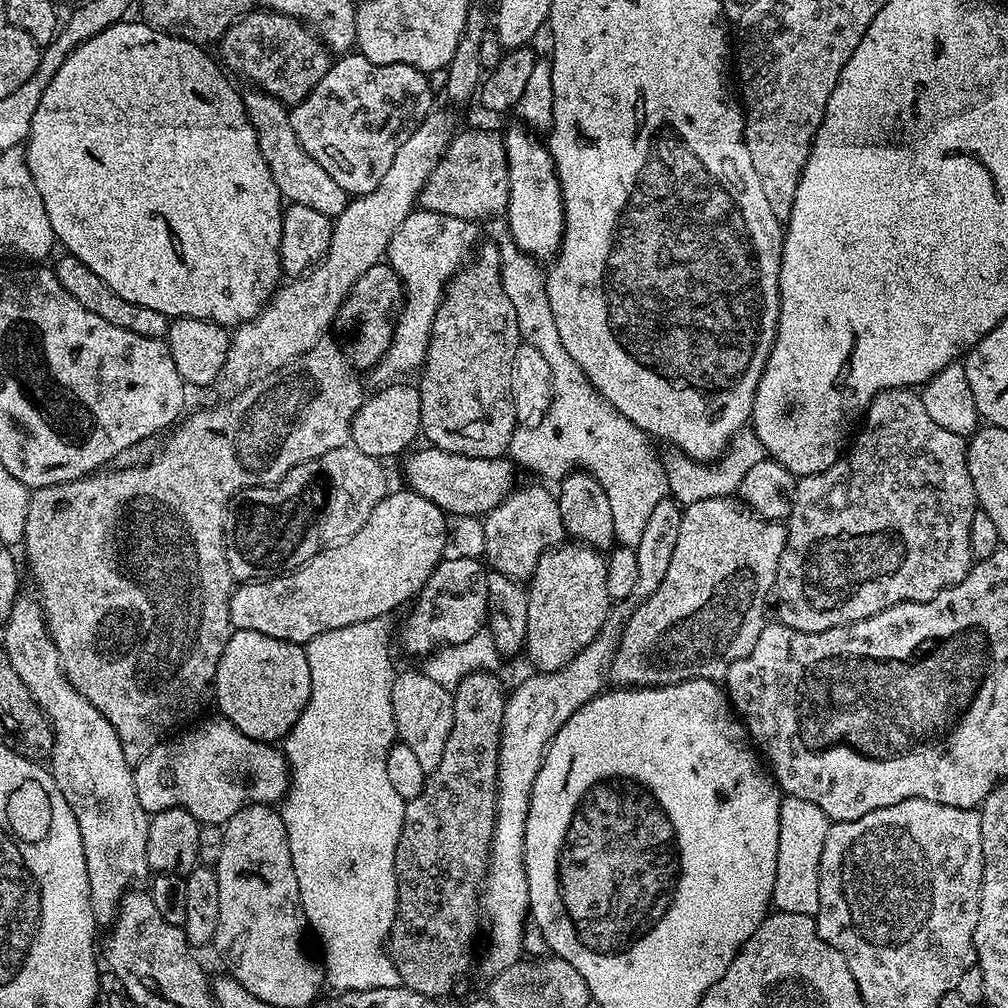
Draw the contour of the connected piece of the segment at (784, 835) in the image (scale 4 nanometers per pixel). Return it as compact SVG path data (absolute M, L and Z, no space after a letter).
M784 796L780 801L778 814L778 866L774 874L774 890L772 891L771 907L778 912L790 914L806 914L815 917L818 910L818 874L820 873L820 859L822 846L826 846L826 834L830 821L828 815L814 802L806 802L806 798Z

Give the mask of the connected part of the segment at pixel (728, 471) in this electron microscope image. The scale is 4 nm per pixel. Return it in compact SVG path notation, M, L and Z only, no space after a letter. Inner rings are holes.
M748 426L737 432L723 457L710 465L690 459L688 455L678 448L669 447L666 450L663 451L661 460L664 473L667 476L668 491L671 497L682 506L705 501L706 498L731 497L735 495L739 491L747 471L755 463L767 457L767 452L762 446L761 440L756 432Z

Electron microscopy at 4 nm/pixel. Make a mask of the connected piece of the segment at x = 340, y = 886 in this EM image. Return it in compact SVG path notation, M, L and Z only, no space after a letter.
M377 621L354 622L350 626L338 626L338 630L326 630L318 634L318 638L309 640L306 645L308 661L310 662L310 674L312 675L312 689L310 698L294 726L282 741L282 751L285 760L288 761L288 795L282 801L279 809L280 816L286 826L286 838L290 858L294 862L294 874L298 874L298 894L302 902L304 919L307 927L316 931L320 939L320 948L324 951L322 967L326 973L327 987L336 989L337 993L361 992L371 988L398 988L401 987L400 975L394 965L386 941L392 931L392 923L396 917L396 847L398 838L402 834L402 822L404 821L405 800L402 794L394 791L390 777L386 775L386 758L393 744L397 743L396 723L392 713L392 660L384 649L384 644L376 640Z

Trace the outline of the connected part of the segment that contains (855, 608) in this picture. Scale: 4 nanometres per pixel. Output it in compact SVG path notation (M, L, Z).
M887 388L885 392L879 392L870 402L859 428L850 447L839 460L818 474L799 477L796 482L792 512L786 521L788 530L786 546L782 550L782 558L778 558L776 581L770 596L773 601L776 599L775 619L799 632L830 630L843 624L865 620L874 614L885 612L895 604L933 600L942 590L952 588L958 582L962 582L962 578L966 578L966 574L974 563L970 550L970 522L974 522L978 505L974 482L970 478L968 469L968 445L965 437L950 434L950 430L942 430L938 422L933 422L929 412L926 411L926 406L922 406L920 392L910 388Z

